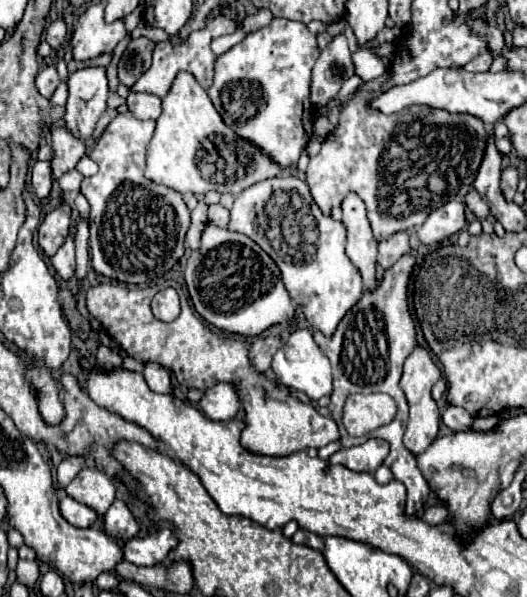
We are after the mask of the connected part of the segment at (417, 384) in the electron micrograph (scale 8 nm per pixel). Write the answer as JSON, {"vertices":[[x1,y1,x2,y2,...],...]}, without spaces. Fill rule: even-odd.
{"vertices":[[417,346,413,350,413,354,407,358,405,362,405,370,403,370,403,378,401,378,401,388,407,396,407,402,409,402,409,424,407,424,407,430,405,430,405,438,403,438,403,444,407,450,411,450,415,456,425,452,427,446,435,440,437,432,439,432,439,408,435,404,435,400,431,398,431,388,433,384,441,378,441,372,437,368,437,364,433,362,429,350]]}

